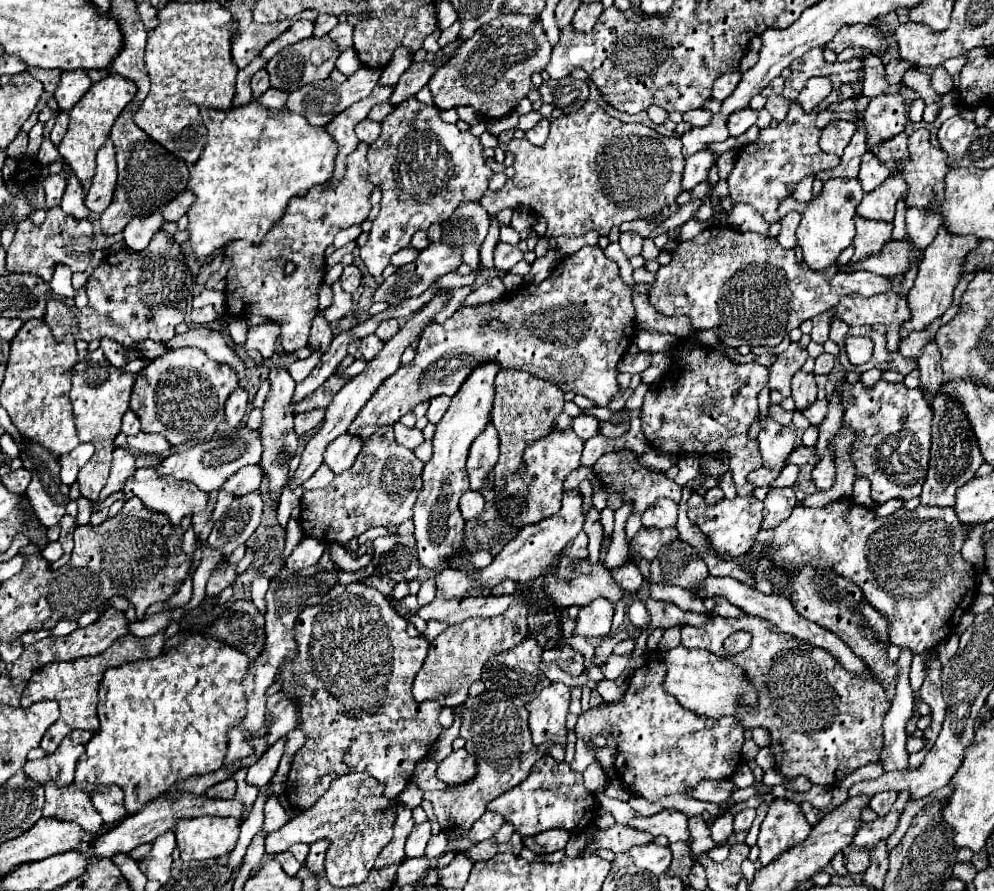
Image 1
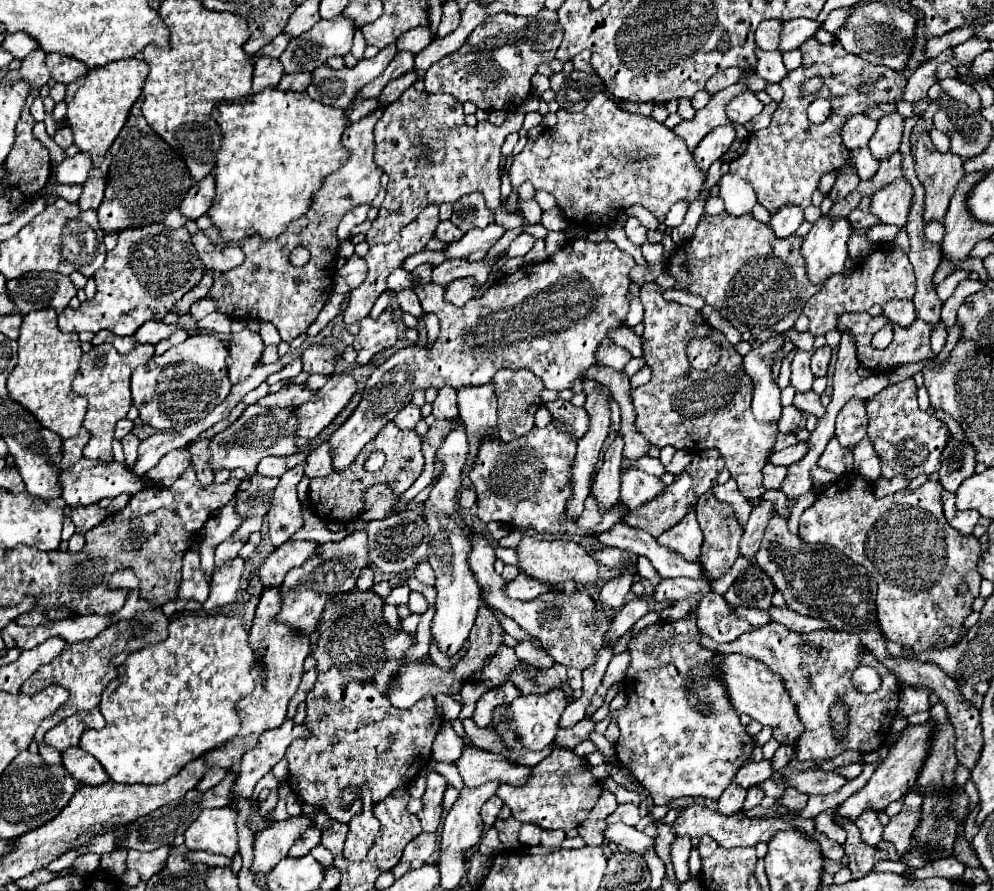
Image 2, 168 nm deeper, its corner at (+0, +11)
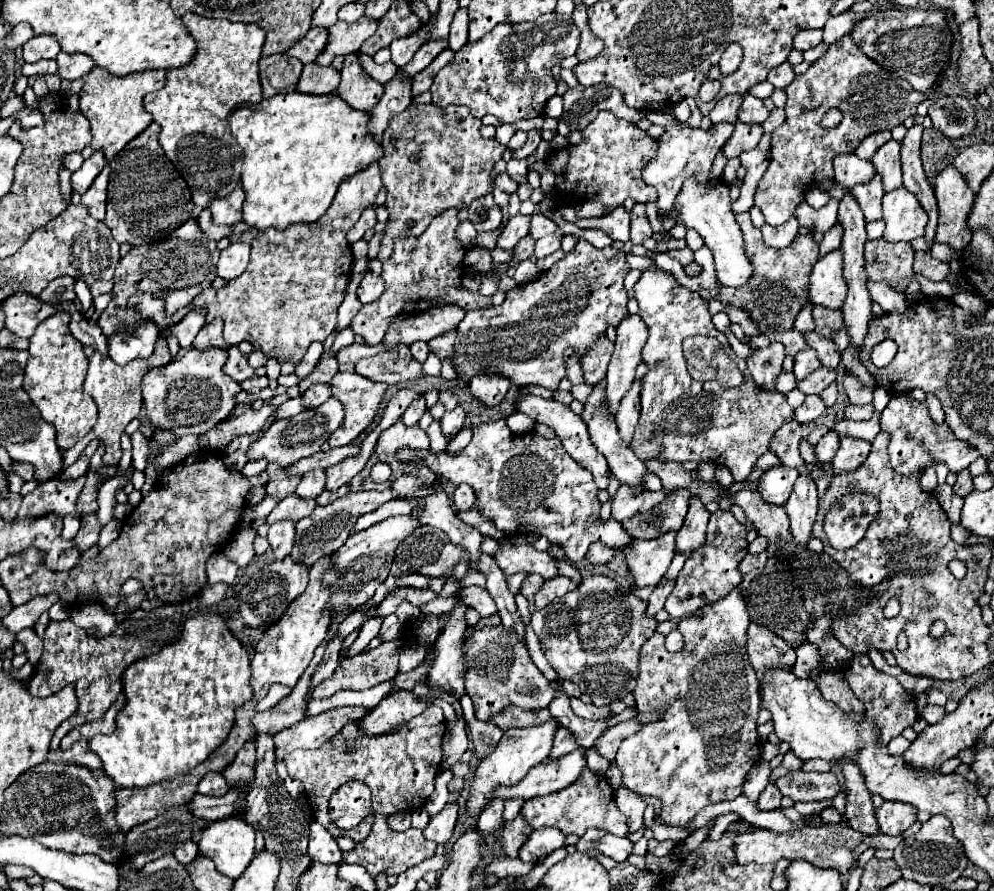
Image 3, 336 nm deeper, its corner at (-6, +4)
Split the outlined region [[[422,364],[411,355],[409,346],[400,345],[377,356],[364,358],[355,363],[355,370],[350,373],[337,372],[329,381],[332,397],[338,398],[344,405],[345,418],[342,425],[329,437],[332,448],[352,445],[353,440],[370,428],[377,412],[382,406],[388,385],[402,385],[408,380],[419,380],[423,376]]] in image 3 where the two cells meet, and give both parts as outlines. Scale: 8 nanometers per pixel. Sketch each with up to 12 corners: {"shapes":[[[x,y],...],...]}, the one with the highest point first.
{"shapes":[[[400,345],[355,363],[356,374],[402,385],[423,376],[422,364]],[[337,372],[332,397],[344,405],[332,448],[352,445],[370,428],[387,384]]]}

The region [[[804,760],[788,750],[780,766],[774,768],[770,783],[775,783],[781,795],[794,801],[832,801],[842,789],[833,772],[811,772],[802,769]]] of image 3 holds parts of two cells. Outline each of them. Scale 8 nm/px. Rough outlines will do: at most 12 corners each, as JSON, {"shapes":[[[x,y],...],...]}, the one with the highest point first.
{"shapes":[[[788,750],[780,766],[774,768],[770,783],[789,772],[800,770],[804,760]],[[800,769],[777,778],[794,801],[832,801],[842,789],[833,772]]]}

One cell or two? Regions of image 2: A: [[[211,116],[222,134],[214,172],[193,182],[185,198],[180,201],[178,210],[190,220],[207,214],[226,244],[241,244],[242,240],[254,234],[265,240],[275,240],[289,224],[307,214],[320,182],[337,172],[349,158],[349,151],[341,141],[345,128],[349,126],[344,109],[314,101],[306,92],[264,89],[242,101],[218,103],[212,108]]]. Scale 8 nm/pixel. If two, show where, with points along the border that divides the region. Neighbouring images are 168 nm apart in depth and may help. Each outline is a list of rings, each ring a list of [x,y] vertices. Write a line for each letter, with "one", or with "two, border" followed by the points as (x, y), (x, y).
A: two, border (213, 173), (214, 194), (206, 209), (206, 213)

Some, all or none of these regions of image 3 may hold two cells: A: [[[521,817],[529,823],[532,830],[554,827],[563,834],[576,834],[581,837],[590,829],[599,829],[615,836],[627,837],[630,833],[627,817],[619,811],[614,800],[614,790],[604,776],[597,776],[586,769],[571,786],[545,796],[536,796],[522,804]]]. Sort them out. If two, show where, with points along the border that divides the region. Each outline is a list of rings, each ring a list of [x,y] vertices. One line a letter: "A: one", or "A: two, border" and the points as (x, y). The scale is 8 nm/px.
A: one

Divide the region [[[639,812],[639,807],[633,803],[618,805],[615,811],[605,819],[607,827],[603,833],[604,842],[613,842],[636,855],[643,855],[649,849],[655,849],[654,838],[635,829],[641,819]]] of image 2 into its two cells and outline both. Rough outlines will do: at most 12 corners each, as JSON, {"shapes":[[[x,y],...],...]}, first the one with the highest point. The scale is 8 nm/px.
{"shapes":[[[620,804],[608,815],[607,826],[615,823],[635,827],[641,819],[639,807]],[[624,823],[605,828],[604,842],[643,855],[655,849],[653,837]]]}

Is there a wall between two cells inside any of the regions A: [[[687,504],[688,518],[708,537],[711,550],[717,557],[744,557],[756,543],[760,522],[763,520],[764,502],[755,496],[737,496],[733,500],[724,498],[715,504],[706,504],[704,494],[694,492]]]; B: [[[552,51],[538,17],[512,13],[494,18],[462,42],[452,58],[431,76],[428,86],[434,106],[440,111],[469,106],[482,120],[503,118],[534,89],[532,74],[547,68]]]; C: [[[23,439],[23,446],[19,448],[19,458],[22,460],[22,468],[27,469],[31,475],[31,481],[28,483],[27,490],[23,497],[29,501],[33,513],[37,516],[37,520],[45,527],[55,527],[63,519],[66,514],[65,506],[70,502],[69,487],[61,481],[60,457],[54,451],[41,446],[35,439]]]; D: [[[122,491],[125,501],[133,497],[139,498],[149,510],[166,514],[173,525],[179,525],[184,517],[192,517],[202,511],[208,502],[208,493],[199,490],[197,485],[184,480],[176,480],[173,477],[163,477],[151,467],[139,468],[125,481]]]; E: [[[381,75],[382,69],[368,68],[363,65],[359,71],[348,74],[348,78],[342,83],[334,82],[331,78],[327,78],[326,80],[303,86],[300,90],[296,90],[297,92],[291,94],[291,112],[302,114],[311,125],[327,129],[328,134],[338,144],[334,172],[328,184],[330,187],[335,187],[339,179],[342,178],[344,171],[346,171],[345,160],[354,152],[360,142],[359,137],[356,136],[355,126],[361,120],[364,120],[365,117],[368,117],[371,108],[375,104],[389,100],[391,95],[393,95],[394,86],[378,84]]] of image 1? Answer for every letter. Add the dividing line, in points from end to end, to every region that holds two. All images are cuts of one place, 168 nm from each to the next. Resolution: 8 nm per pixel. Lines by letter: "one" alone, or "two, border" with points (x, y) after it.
A: one
B: one
C: one
D: one
E: two, border (377, 82), (368, 95), (349, 105), (324, 127)

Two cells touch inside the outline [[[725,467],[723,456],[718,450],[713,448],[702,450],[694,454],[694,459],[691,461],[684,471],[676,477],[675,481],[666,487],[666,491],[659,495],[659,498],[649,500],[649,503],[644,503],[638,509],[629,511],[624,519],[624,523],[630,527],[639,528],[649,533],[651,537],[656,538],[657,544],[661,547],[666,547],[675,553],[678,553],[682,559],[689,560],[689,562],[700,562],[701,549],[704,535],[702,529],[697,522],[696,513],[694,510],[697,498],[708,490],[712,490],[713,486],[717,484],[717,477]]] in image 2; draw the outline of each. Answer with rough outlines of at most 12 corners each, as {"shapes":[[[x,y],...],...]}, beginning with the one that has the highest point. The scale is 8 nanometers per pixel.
{"shapes":[[[711,448],[624,523],[656,538],[712,490],[724,467]],[[694,508],[656,537],[657,544],[700,562],[704,535]]]}

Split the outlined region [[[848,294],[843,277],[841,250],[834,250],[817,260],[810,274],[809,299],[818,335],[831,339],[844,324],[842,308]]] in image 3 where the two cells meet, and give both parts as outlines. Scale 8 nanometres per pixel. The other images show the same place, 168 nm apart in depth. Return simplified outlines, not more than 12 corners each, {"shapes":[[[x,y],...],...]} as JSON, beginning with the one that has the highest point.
{"shapes":[[[838,249],[813,266],[808,301],[842,310],[848,287]],[[813,306],[818,335],[831,339],[844,324],[842,310]]]}

